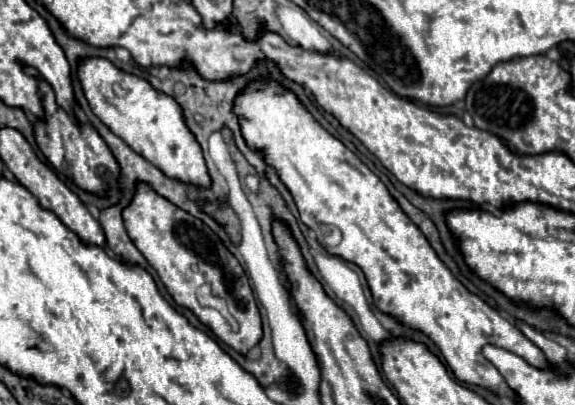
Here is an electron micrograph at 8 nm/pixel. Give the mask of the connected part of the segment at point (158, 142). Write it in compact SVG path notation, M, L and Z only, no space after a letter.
M105 58L83 60L79 64L79 78L91 110L137 154L155 164L169 178L179 178L199 186L211 184L201 146L185 126L181 108L171 96L157 94L147 80L119 70Z

